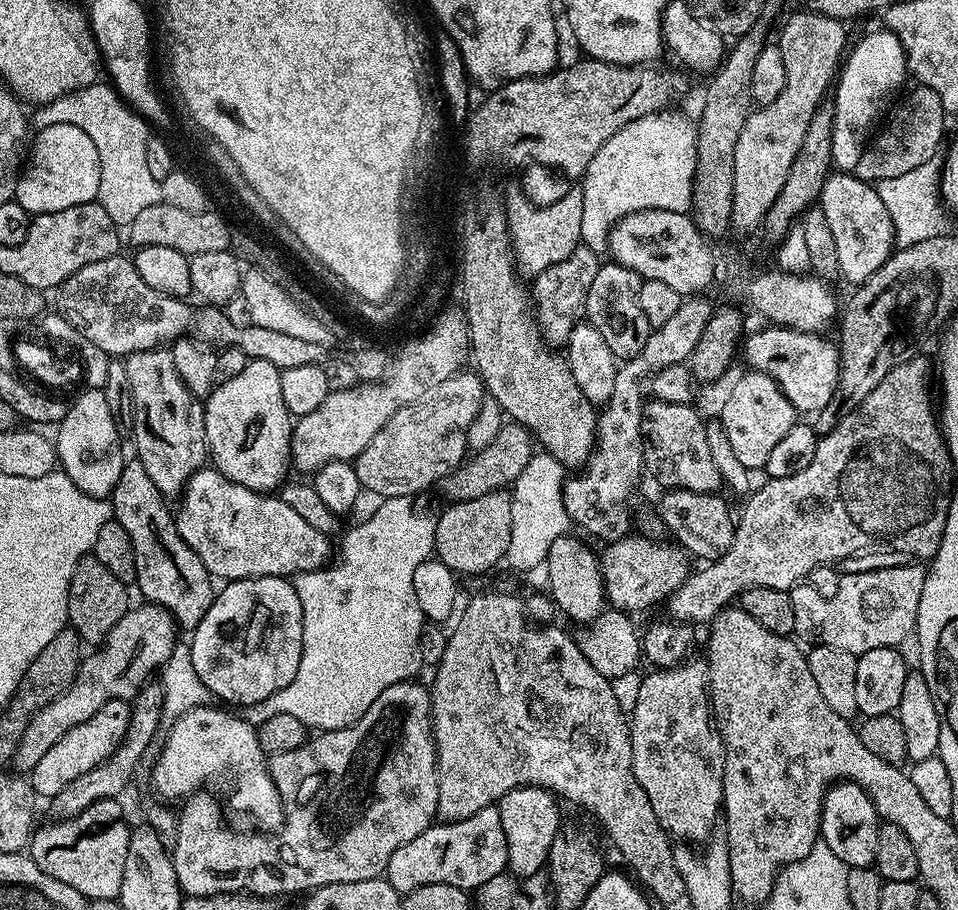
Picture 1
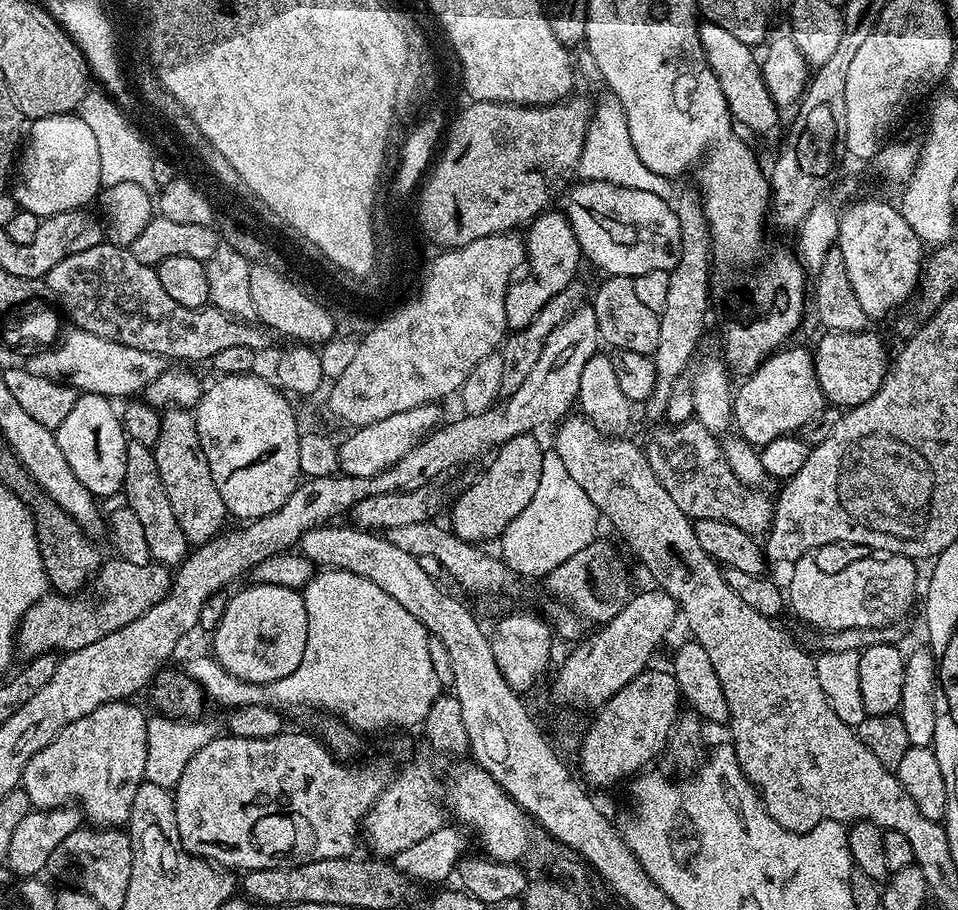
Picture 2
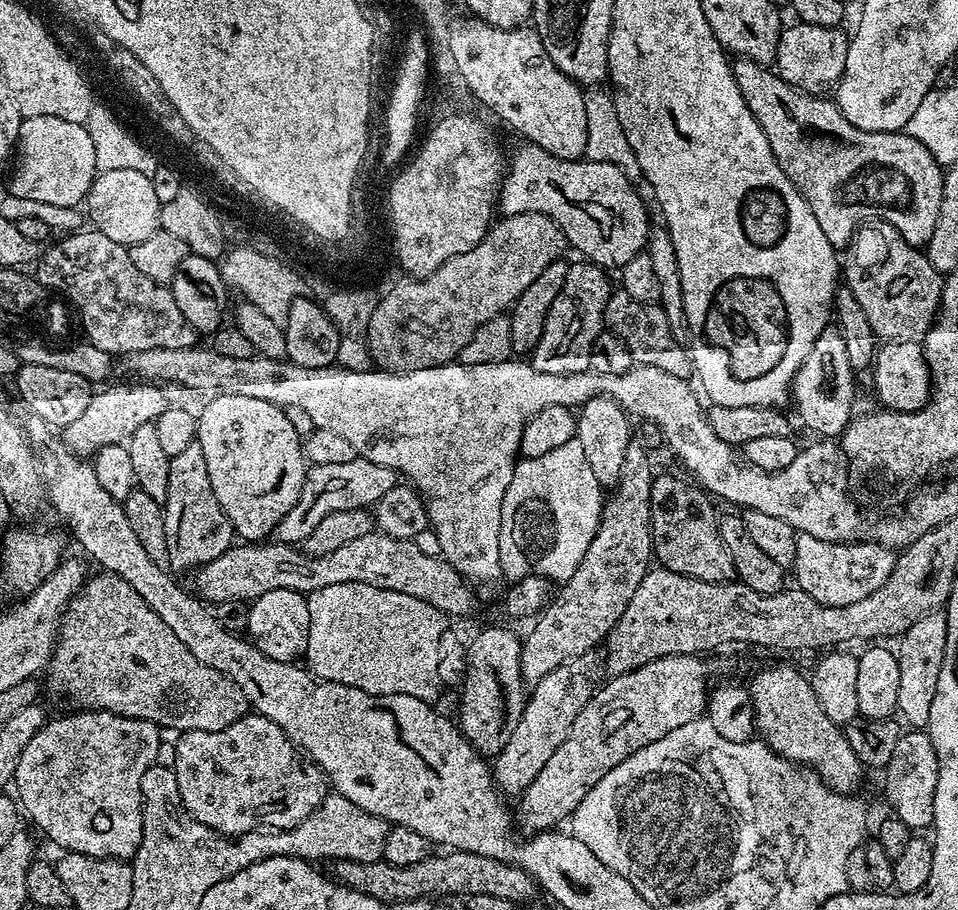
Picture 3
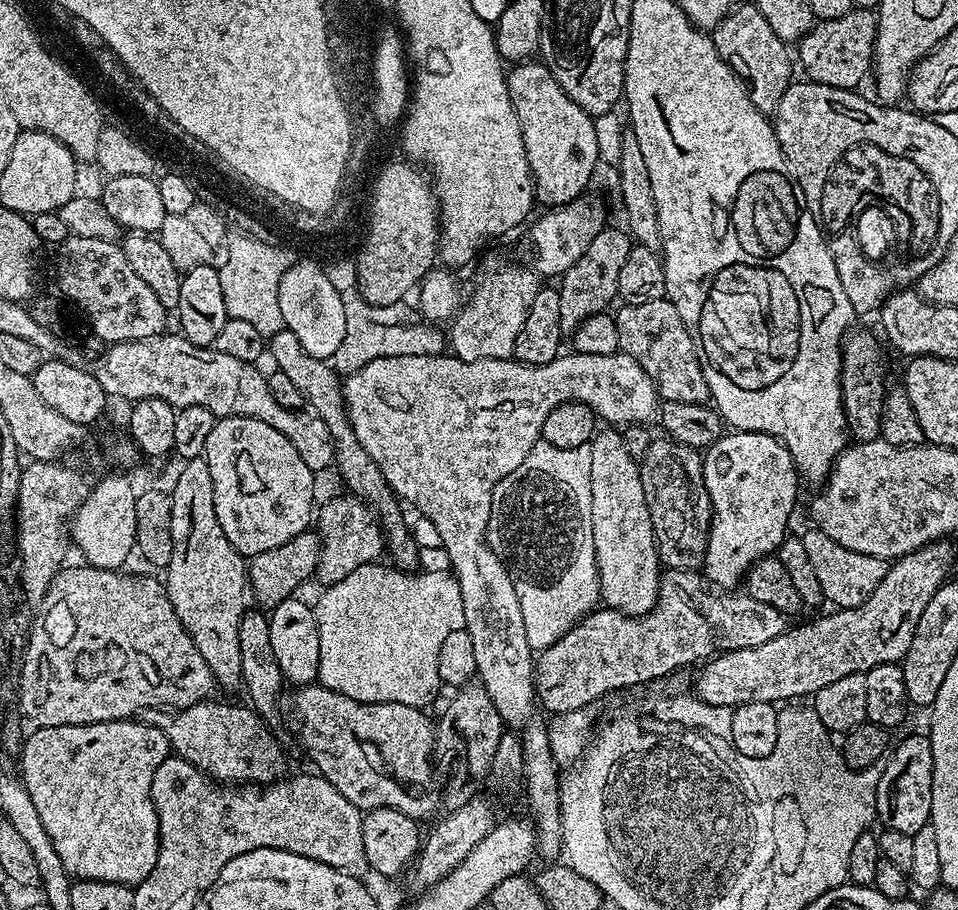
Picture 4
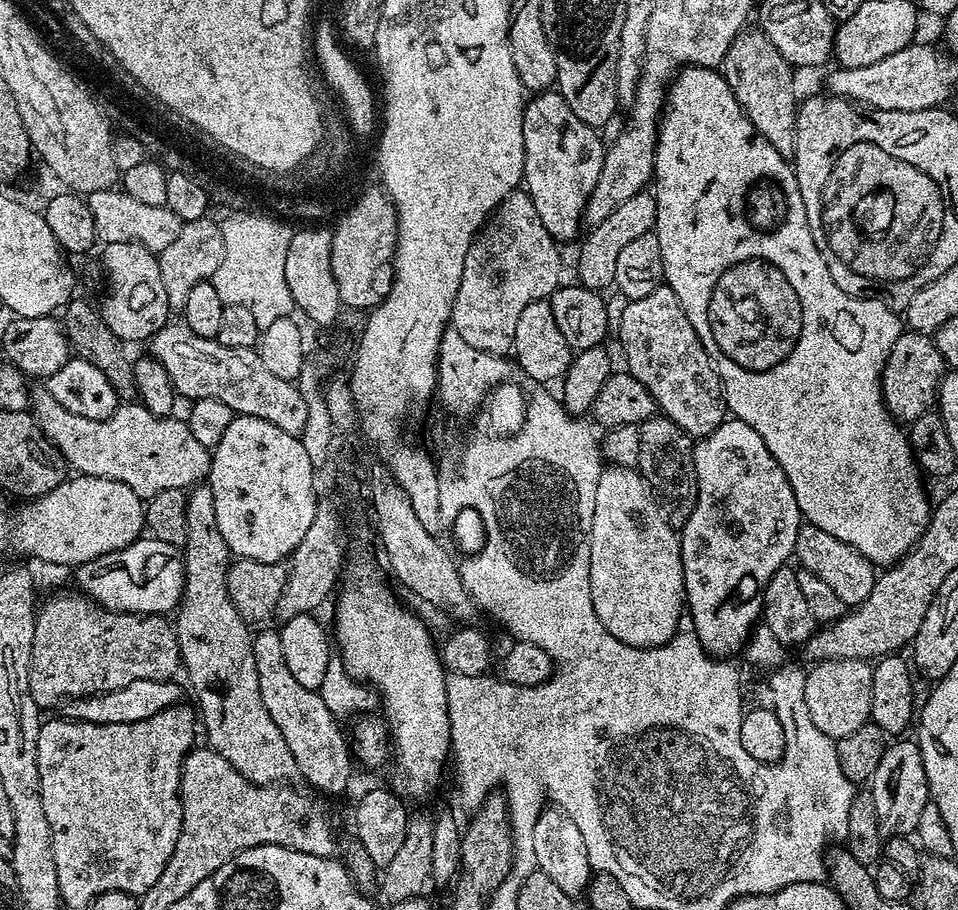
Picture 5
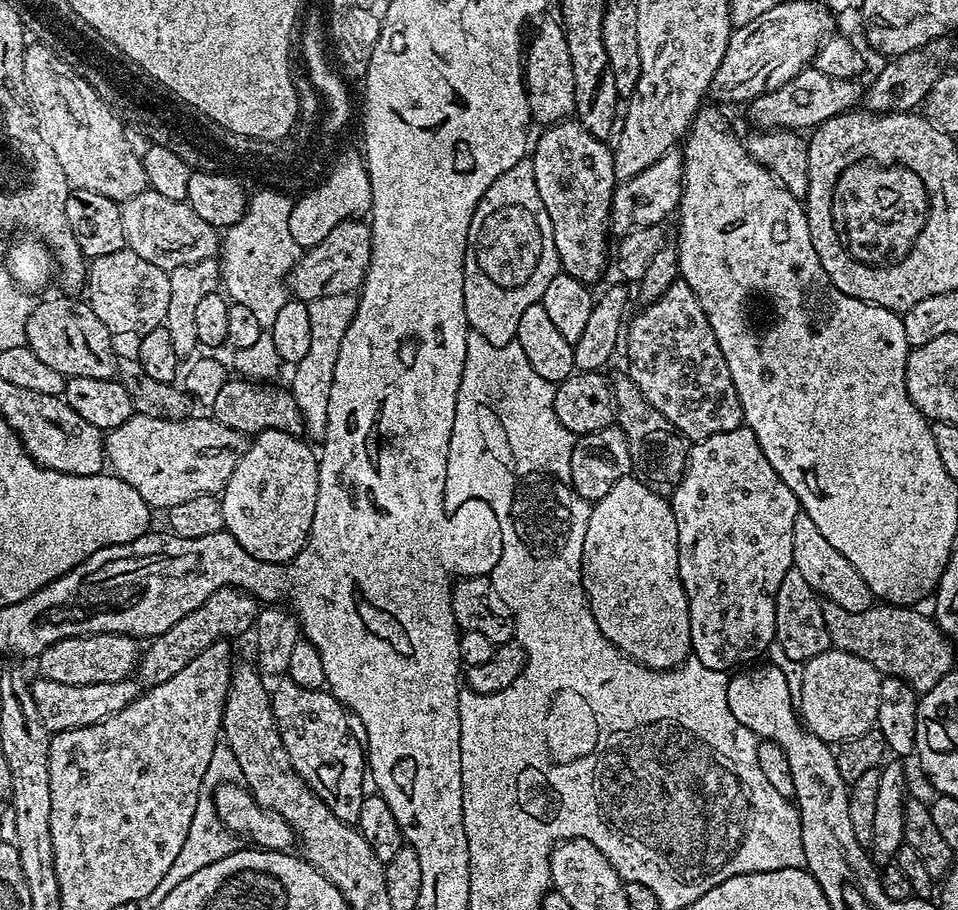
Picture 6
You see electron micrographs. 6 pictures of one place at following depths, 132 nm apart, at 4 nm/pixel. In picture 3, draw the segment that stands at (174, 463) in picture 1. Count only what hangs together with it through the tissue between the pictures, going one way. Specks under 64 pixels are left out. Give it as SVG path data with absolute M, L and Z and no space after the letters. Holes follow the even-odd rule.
M199 442L171 456L170 486L162 507L169 565L195 570L233 547L232 524L226 518L218 498L214 498L214 486L210 486L210 474L206 471L206 454L202 454Z

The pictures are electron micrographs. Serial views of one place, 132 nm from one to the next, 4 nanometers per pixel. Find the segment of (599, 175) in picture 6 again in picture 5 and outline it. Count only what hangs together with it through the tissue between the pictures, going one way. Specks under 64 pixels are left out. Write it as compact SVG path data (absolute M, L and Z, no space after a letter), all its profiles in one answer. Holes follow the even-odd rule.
M549 90L533 95L524 105L522 118L524 139L523 187L542 218L542 226L557 242L572 240L581 235L584 206L590 190L602 174L602 162L606 151L597 129L586 126L570 106L566 106L559 91Z

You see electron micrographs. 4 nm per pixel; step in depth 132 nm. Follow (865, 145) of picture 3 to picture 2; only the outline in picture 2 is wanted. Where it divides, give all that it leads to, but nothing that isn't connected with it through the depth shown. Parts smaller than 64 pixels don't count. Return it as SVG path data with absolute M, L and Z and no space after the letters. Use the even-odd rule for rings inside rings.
M704 22L699 25L699 29L700 45L706 54L706 62L710 70L714 70L722 94L726 94L726 102L732 112L733 121L741 125L744 123L750 131L757 132L760 136L770 135L779 126L782 112L777 108L774 98L770 98L770 90L766 90L760 60L752 57L753 49L738 42L738 38L734 38L730 30L722 30L722 26Z

